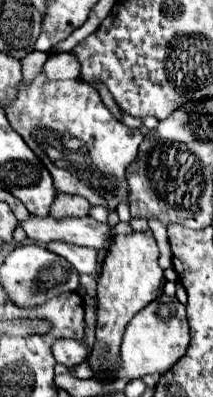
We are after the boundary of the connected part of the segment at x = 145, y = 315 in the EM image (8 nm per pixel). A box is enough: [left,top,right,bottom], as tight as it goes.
[115,295,191,379]

